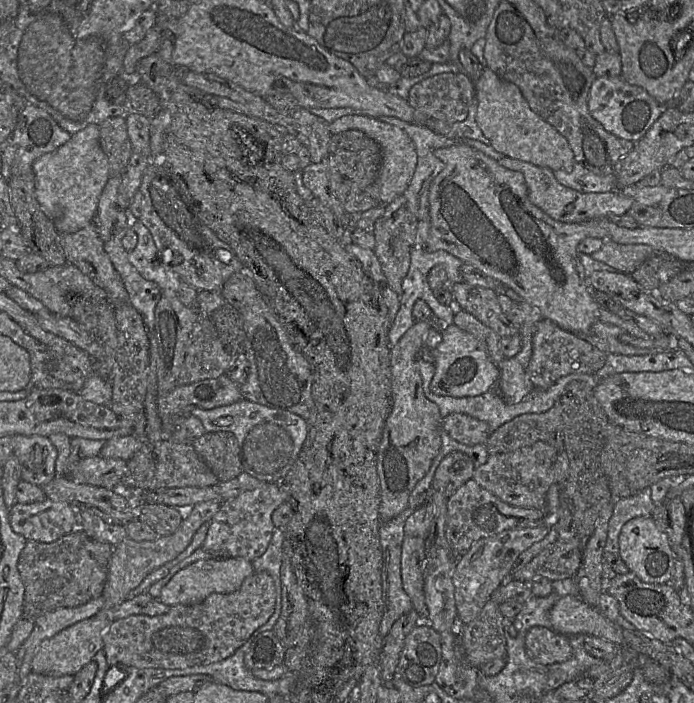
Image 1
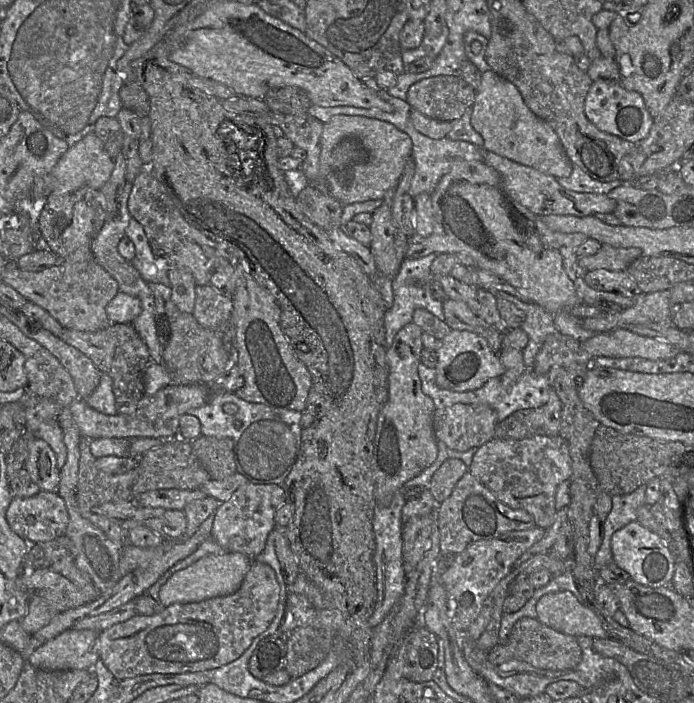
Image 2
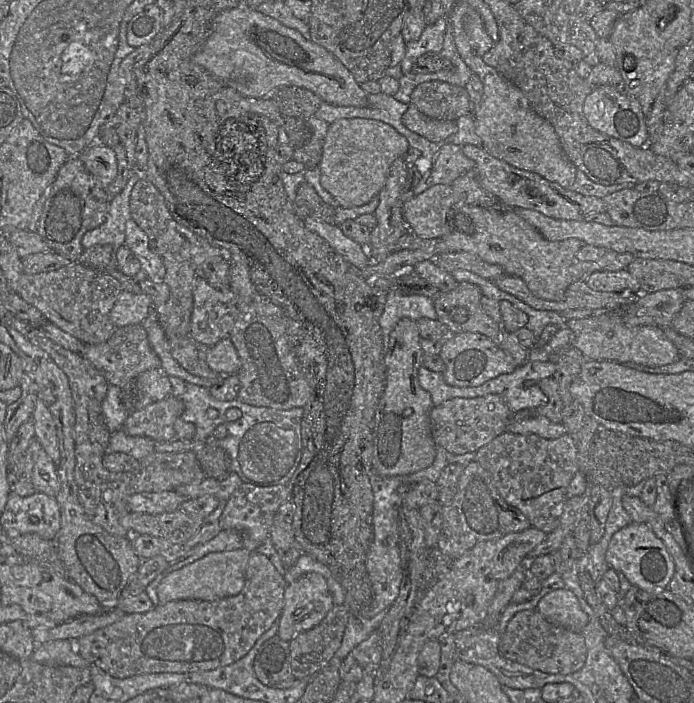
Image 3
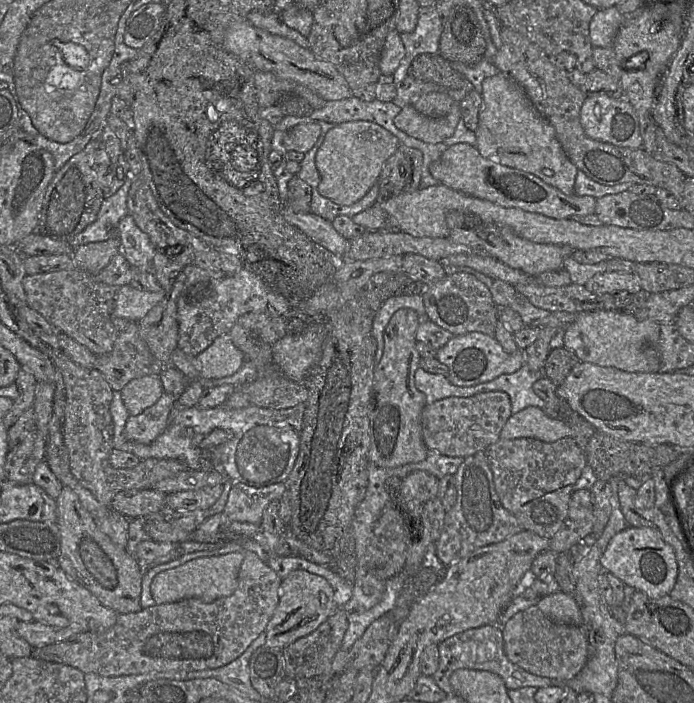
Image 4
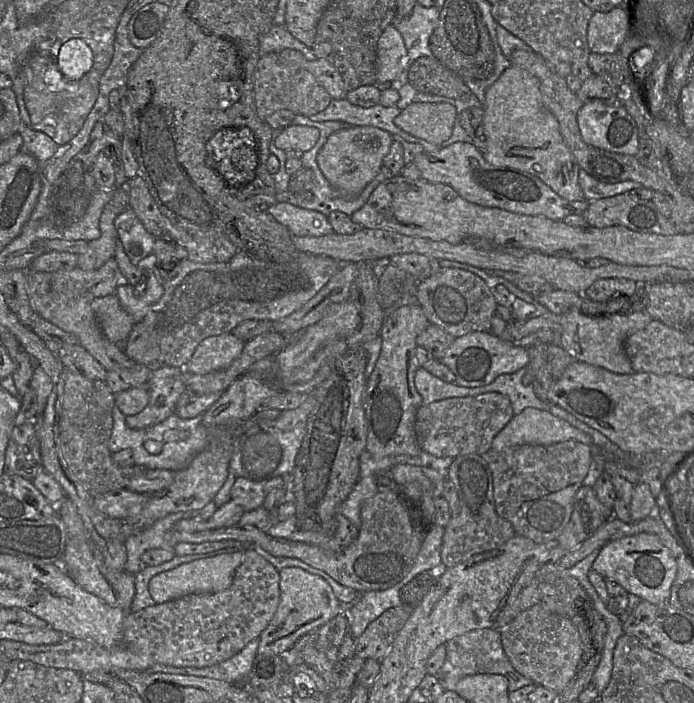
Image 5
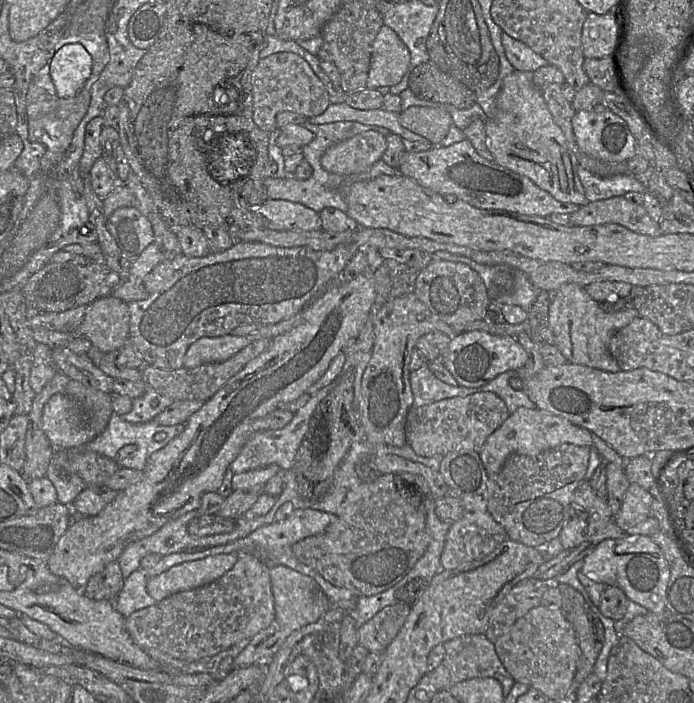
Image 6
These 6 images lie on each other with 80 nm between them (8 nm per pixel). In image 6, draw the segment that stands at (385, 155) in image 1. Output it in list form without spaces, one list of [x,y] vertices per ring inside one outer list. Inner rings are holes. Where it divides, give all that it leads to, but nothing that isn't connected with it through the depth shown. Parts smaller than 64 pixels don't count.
[[[368,130],[330,146],[320,162],[327,172],[349,177],[369,170],[386,148],[386,136]]]

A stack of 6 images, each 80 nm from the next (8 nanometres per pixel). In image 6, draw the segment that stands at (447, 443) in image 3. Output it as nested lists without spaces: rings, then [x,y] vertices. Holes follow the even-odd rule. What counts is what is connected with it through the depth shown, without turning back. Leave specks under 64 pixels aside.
[[[494,392],[452,397],[409,410],[405,420],[406,443],[417,455],[432,457],[459,450],[479,452],[486,439],[510,416],[505,402]]]

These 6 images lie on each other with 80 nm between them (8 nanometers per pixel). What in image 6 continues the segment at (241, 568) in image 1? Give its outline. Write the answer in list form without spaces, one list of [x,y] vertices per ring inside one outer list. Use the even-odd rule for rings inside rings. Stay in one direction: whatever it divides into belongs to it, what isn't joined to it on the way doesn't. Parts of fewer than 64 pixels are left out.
[[[231,553],[182,563],[152,577],[147,592],[160,602],[177,593],[208,585],[230,571],[238,559],[237,553]]]

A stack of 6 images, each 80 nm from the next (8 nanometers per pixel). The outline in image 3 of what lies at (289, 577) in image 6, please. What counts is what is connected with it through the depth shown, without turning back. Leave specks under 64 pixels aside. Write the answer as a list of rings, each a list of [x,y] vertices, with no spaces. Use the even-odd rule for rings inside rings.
[[[317,573],[301,576],[284,589],[276,635],[289,642],[297,634],[318,625],[333,606],[324,577]]]

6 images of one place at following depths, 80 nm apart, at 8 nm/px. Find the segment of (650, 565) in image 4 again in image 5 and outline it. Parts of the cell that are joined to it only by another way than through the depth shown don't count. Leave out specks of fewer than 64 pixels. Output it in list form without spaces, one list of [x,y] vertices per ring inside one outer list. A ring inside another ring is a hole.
[[[639,533],[606,543],[593,562],[592,570],[605,579],[618,583],[628,593],[636,595],[641,600],[662,604],[669,600],[677,573],[677,562],[656,535]]]

